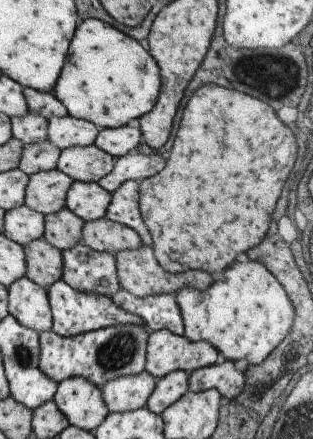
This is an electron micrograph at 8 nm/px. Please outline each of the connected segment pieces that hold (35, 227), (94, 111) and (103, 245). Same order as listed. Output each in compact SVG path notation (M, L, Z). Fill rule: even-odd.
M25 204L6 211L3 233L10 240L24 246L40 239L45 231L45 215L28 208Z
M87 18L79 23L76 32L74 33L74 38L72 38L69 46L69 53L66 62L68 62L68 64L65 64L62 67L58 80L54 85L54 90L52 92L53 95L62 102L64 106L66 106L70 115L77 119L86 119L87 121L93 122L97 127L102 129L126 126L132 118L139 118L143 114L150 112L150 110L154 108L155 102L158 100L159 93L161 92L161 70L159 69L156 59L149 53L148 49L142 48L140 42L135 38L124 34L114 25L97 18Z
M105 216L101 219L86 221L82 229L82 242L92 250L112 253L136 250L144 245L140 236L129 226L111 221Z

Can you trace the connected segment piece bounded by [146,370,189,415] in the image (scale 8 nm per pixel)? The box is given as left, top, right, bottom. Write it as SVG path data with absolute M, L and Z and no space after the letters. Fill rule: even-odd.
M185 370L169 372L164 378L157 379L154 392L150 395L146 406L161 415L166 408L174 404L189 390L189 373Z

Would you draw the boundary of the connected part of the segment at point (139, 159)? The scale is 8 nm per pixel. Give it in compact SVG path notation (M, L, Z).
M136 148L127 155L116 158L112 172L103 176L98 184L112 194L123 182L140 182L158 174L162 168L164 168L164 158L160 154L142 154Z

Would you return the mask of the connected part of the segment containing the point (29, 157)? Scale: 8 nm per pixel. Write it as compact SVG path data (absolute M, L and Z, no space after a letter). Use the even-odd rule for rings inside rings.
M48 140L25 145L21 154L19 168L28 176L40 171L57 168L61 150Z

